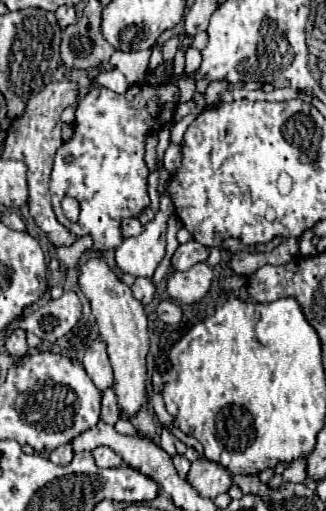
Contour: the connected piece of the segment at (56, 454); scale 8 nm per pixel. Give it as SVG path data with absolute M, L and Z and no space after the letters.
M67 443L67 445L57 447L57 449L51 453L49 459L51 459L53 463L57 463L57 465L67 465L67 463L71 463L71 459L73 459L73 449L71 449L71 445Z

